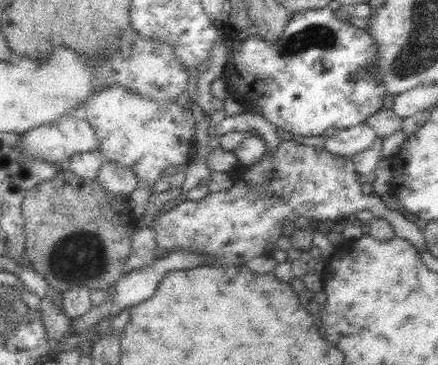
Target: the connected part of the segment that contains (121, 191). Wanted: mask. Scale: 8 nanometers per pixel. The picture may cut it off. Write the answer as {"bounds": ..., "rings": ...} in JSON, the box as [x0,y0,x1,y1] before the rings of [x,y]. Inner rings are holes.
{"bounds":[95,161,141,196],"rings":[[[105,161],[95,179],[105,191],[120,196],[128,195],[141,185],[131,169],[113,161]]]}

